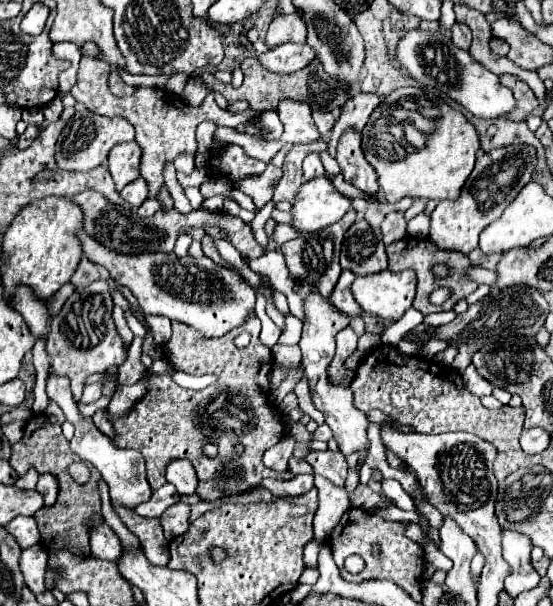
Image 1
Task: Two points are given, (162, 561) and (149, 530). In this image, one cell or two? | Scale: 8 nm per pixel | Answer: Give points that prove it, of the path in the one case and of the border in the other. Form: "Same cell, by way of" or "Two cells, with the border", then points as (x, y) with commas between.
Same cell, by way of (154, 546)

